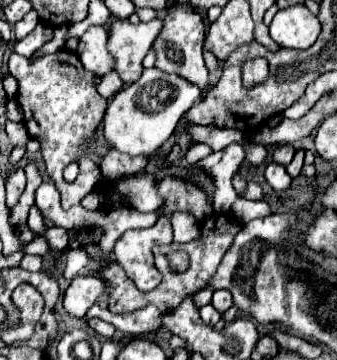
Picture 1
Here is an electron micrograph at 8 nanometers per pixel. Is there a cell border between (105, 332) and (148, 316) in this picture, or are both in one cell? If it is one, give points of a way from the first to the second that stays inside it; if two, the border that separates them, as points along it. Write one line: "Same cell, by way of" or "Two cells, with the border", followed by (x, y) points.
Two cells, with the border (85, 322), (90, 320), (90, 318), (98, 317), (100, 318), (100, 320), (105, 320), (106, 322), (112, 323), (116, 327), (118, 334)

